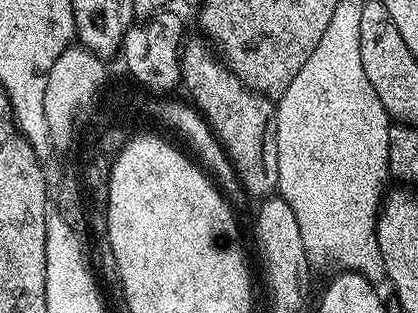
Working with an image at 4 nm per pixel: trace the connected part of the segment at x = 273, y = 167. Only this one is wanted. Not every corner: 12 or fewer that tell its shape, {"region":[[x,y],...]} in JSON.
{"region":[[183,40],[180,83],[245,192],[278,188],[276,103],[209,40]]}

